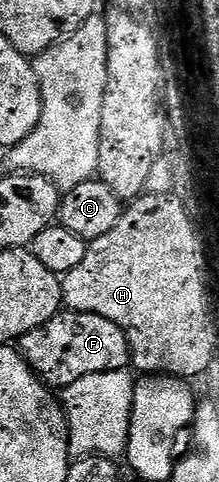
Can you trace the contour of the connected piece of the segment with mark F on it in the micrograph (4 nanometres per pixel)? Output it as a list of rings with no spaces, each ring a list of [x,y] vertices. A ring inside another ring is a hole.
[[[60,310],[46,326],[29,330],[18,340],[17,347],[40,380],[55,390],[68,388],[77,378],[89,374],[122,372],[131,364],[131,347],[121,326],[101,318],[101,314],[88,312]]]

